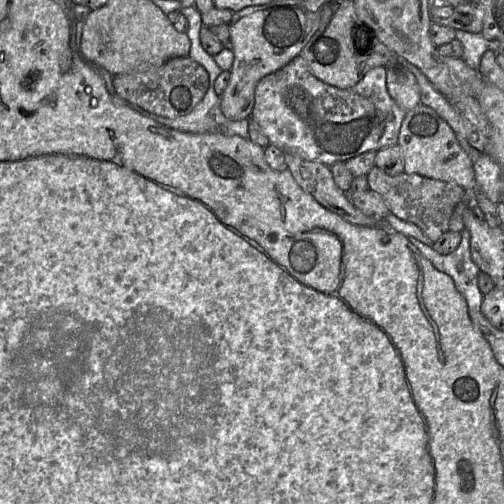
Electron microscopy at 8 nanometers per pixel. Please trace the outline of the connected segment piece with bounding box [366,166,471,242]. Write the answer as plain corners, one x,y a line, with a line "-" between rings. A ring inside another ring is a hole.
373,167
366,175
368,189
377,192
385,201
389,211
399,219
417,225
431,242
449,231
449,220
457,204
466,200
468,193
461,186
440,180
404,172
389,176

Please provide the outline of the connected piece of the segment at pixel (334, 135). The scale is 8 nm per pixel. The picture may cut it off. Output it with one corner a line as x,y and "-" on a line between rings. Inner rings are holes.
298,55
283,68
265,76
258,82
255,88
255,102
250,115
250,119
252,119
259,126
263,134
269,139
269,142
277,148
281,149
283,152
296,153
304,159
320,162
327,165
328,167
332,166
336,162
346,162
347,160
364,152
371,150
378,151
385,147
397,145
398,143
401,124
407,112
401,109
389,95
386,86
386,74
386,67
374,67
367,71
362,79
352,88
339,89
317,79
309,70
305,60
300,55

